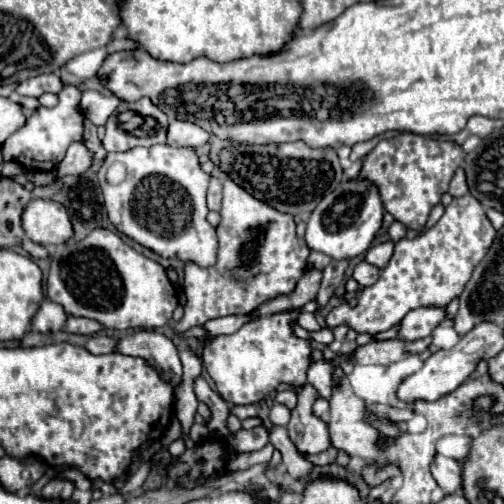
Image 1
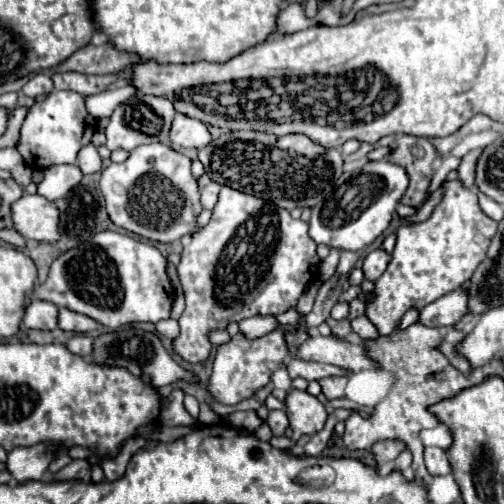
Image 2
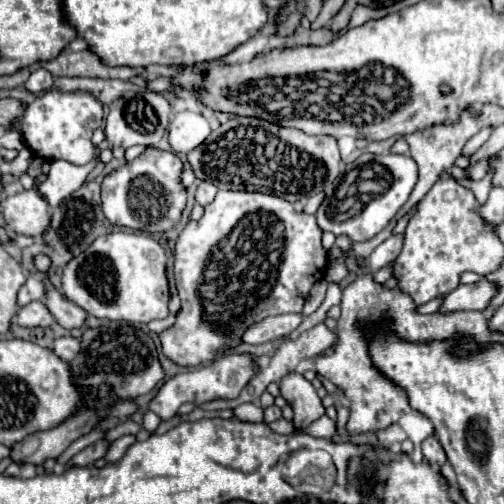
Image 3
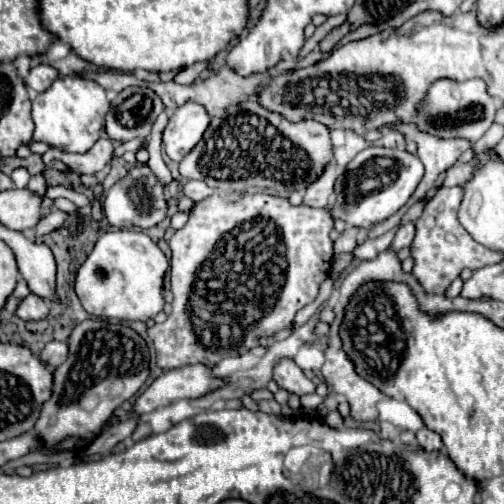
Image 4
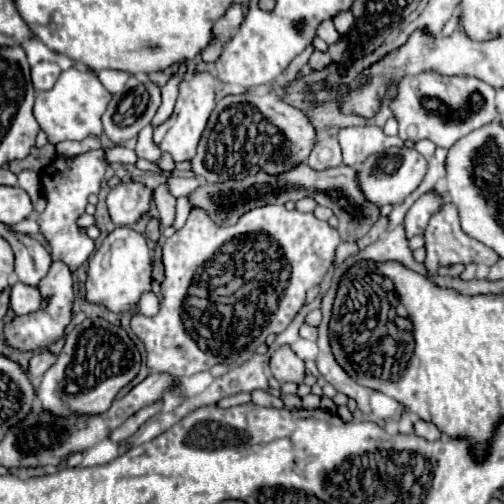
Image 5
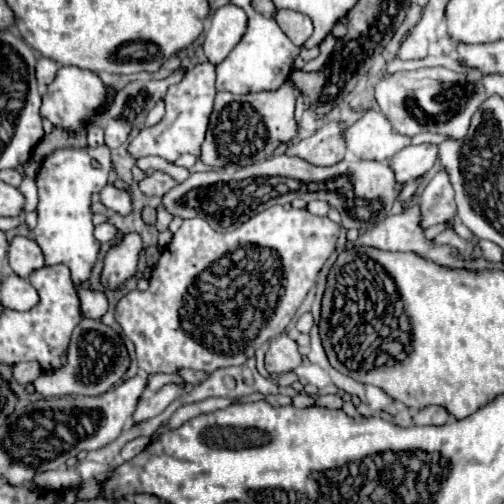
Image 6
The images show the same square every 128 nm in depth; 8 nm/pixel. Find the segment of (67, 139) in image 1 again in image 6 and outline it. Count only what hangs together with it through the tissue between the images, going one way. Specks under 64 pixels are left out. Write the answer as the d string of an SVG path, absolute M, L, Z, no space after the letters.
M62 66L54 82L42 96L40 116L50 120L56 128L62 128L70 134L78 134L84 126L100 126L102 114L98 114L98 108L104 102L106 102L106 86L102 84L96 72L88 72L76 66Z

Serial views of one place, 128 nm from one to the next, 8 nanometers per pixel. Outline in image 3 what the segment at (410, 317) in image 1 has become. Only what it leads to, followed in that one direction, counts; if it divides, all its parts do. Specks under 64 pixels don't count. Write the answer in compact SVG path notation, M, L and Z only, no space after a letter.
M484 278L476 284L460 284L456 290L452 290L450 294L444 296L444 302L438 308L438 312L484 310L496 292L498 292L498 288Z

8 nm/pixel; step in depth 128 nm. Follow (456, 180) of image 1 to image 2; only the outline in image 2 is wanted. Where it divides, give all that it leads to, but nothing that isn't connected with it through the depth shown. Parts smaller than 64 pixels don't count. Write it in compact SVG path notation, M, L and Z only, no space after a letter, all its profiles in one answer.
M472 150L468 152L458 166L458 180L464 184L464 188L472 188L474 186L474 168L476 168L476 160L480 156L480 150Z

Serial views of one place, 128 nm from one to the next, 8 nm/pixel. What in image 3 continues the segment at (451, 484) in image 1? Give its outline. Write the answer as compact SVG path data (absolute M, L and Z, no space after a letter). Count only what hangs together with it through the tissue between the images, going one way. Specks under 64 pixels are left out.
M430 436L422 442L422 454L426 458L426 462L430 462L432 466L444 466L446 464L446 454L438 442L438 438Z

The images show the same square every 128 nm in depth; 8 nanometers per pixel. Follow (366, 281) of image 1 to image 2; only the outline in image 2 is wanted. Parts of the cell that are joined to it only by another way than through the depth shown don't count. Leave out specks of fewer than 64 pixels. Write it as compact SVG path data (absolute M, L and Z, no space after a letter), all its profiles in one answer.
M374 250L374 252L370 252L370 254L364 258L364 264L362 264L364 278L376 282L376 280L382 276L382 272L386 270L388 262L390 262L390 254L388 254L388 252L384 252L384 250Z

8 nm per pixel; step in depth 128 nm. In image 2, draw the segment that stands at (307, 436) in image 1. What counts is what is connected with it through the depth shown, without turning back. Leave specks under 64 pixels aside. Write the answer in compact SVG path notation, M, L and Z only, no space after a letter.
M300 390L288 392L286 414L292 428L292 440L298 440L304 434L318 434L324 428L328 416L324 406L314 396Z

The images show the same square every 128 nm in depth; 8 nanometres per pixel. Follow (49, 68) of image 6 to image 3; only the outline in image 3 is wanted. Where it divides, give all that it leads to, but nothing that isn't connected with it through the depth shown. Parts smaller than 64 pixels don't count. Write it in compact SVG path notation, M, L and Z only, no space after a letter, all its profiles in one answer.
M40 68L40 70L36 70L36 72L32 72L30 74L30 78L28 78L28 82L24 84L24 88L28 90L28 92L32 92L32 94L40 94L40 92L46 92L46 90L50 90L52 88L52 74L48 72L48 70L44 70L44 68Z

